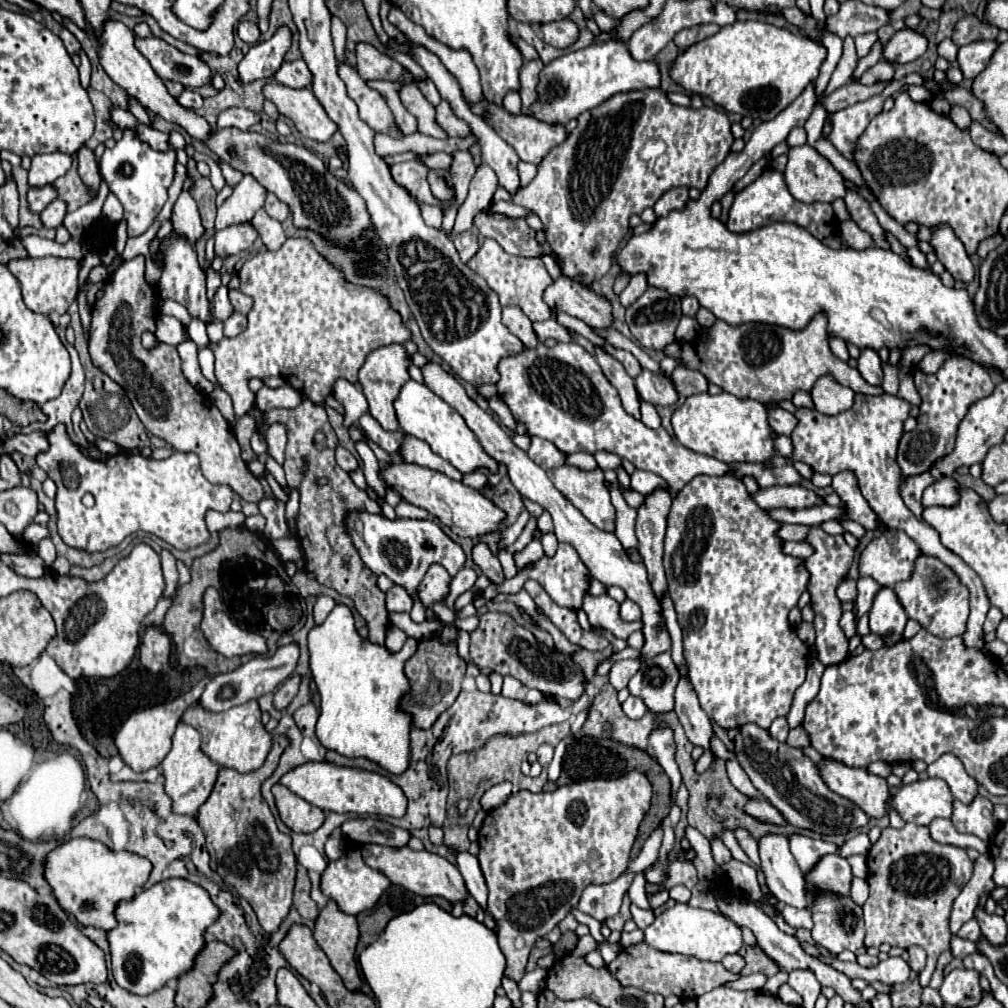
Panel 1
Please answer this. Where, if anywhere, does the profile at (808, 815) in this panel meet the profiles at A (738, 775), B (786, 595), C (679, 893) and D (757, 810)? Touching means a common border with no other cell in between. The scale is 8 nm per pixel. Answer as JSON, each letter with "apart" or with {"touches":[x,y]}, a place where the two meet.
{"A":{"touches":[748,776]},"B":{"touches":[756,725]},"C":"apart","D":{"touches":[774,807]}}

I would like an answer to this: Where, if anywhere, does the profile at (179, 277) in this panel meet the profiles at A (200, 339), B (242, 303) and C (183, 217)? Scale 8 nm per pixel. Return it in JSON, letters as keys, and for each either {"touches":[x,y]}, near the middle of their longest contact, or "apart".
{"A":{"touches":[200,320]},"B":"apart","C":{"touches":[178,235]}}

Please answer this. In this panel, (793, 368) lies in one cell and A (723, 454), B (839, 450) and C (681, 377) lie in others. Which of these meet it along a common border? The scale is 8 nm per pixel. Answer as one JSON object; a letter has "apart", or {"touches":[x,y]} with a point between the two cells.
{"A":{"touches":[743,398]},"B":{"touches":[869,394]},"C":{"touches":[698,371]}}

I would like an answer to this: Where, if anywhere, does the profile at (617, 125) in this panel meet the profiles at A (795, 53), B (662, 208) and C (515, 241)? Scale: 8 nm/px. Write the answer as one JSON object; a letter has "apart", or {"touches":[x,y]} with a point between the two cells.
{"A":{"touches":[720,108]},"B":{"touches":[668,190]},"C":{"touches":[550,247]}}

